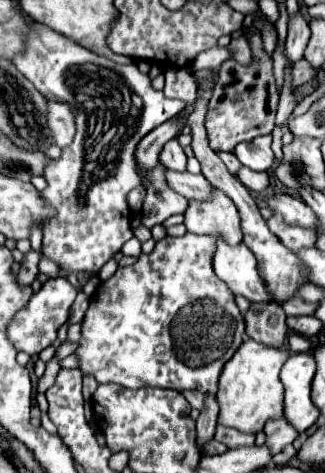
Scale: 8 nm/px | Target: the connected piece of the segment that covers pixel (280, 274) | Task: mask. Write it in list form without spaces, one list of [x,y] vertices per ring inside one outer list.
[[[197,70],[193,72],[195,74],[195,80],[197,80],[197,102],[195,102],[195,112],[191,114],[191,120],[187,120],[187,126],[191,128],[191,148],[193,148],[193,154],[195,158],[199,160],[201,164],[201,174],[219,190],[223,190],[237,206],[239,214],[241,214],[241,228],[243,228],[243,242],[247,244],[247,248],[251,248],[251,252],[255,254],[257,258],[257,270],[259,270],[259,276],[265,280],[265,286],[269,290],[269,298],[271,302],[275,304],[283,304],[287,302],[287,298],[295,298],[299,288],[309,282],[307,280],[307,268],[303,268],[303,264],[299,264],[299,258],[295,256],[295,252],[291,252],[289,248],[285,248],[281,244],[281,240],[267,228],[267,222],[263,220],[263,216],[259,214],[259,208],[251,196],[251,192],[239,182],[237,176],[229,174],[225,164],[219,160],[217,152],[213,152],[207,144],[207,134],[205,134],[205,126],[203,126],[203,120],[205,120],[205,114],[207,114],[207,102],[211,98],[211,92],[213,92],[213,70]]]

